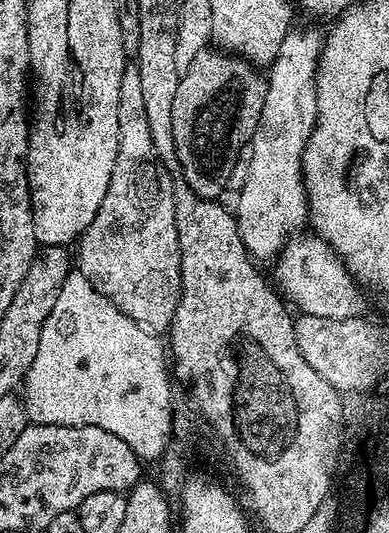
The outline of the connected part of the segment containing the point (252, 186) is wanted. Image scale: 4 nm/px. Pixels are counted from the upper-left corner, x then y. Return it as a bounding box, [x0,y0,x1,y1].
[233,28,325,263]

